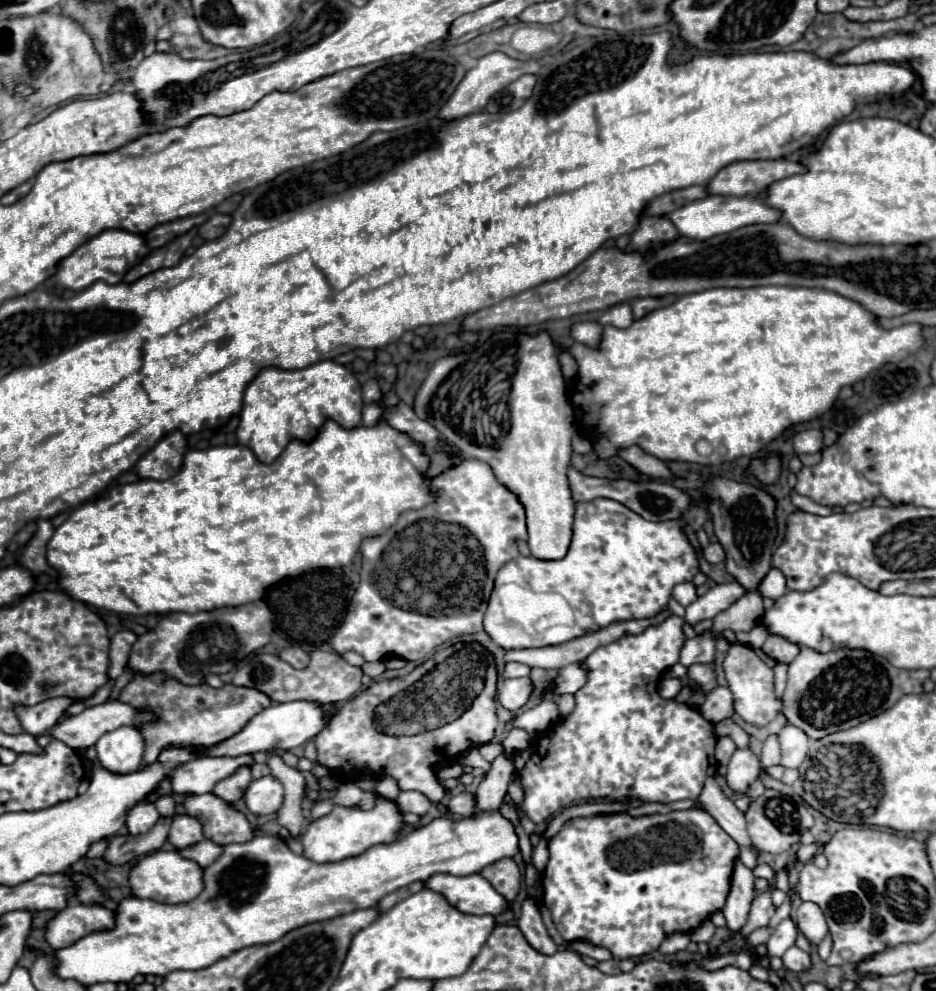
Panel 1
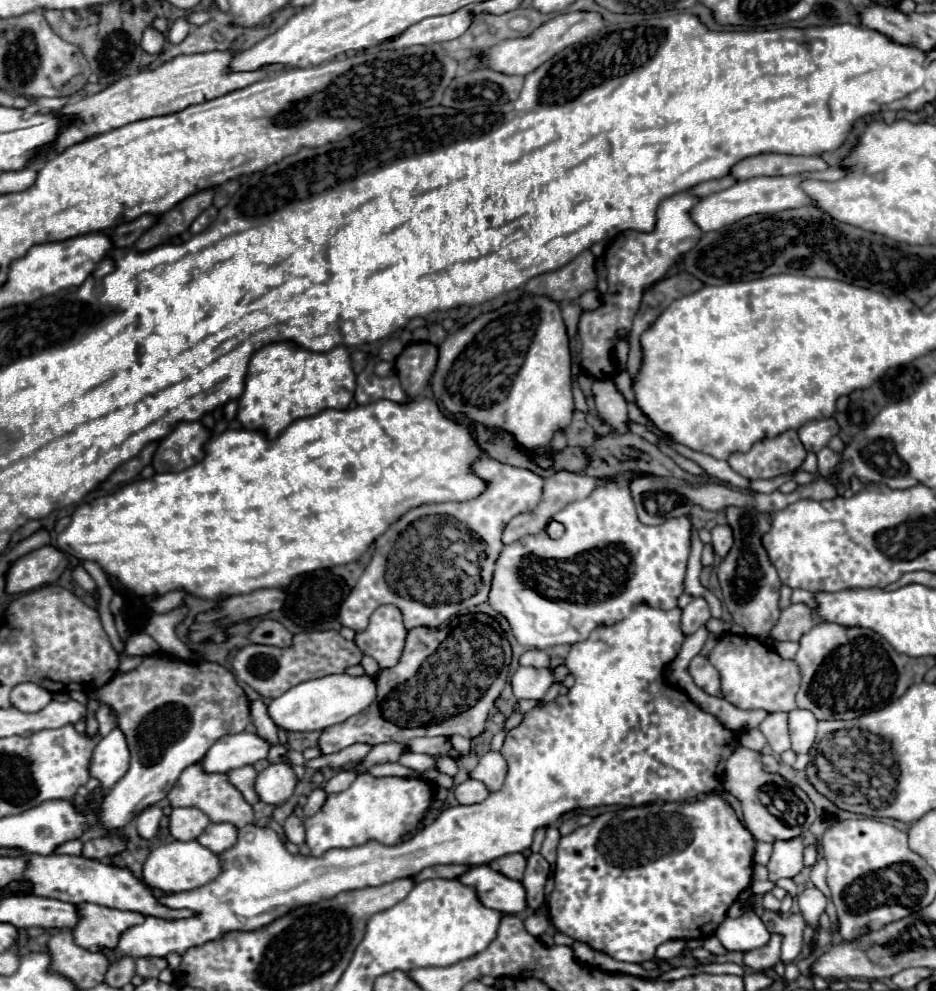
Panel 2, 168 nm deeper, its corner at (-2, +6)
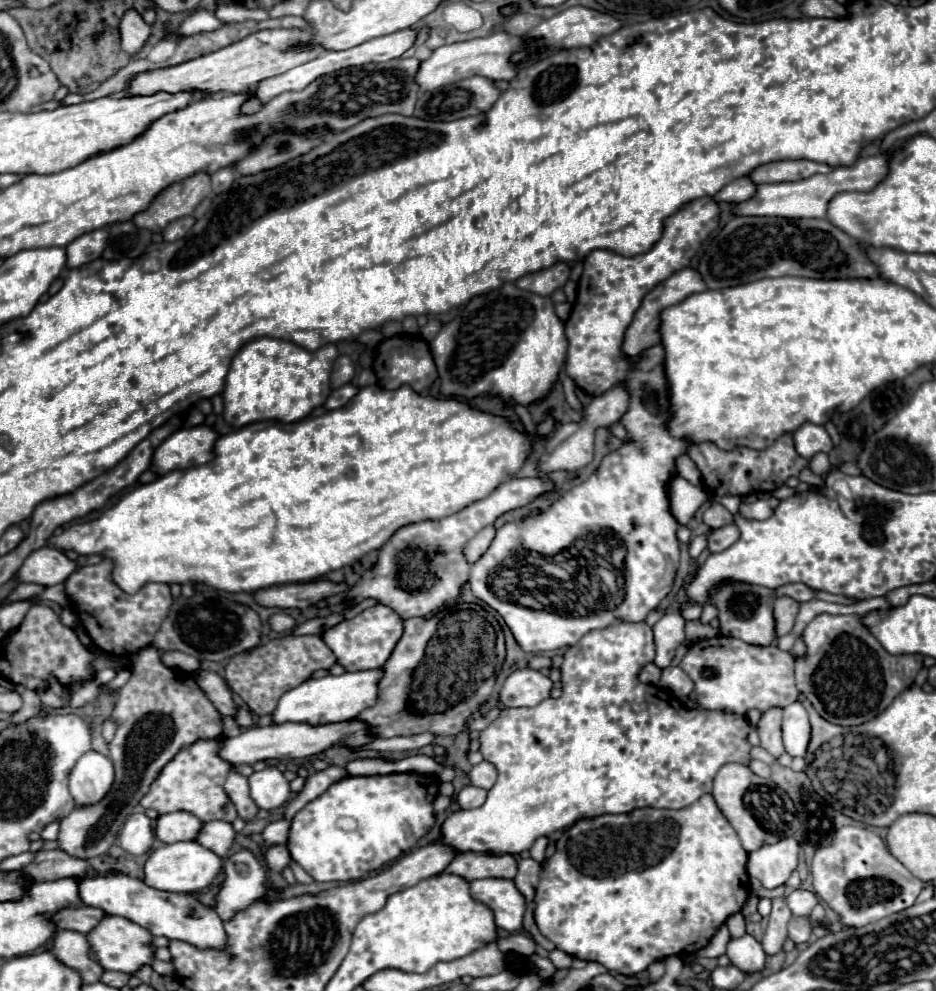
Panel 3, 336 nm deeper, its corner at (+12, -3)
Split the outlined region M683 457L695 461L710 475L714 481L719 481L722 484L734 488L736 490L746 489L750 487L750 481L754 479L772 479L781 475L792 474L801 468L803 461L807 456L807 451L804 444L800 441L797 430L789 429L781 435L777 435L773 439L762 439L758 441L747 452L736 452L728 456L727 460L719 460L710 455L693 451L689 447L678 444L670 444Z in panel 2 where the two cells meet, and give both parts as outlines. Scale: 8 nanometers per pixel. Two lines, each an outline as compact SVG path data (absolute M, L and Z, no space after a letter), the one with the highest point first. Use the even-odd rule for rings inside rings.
M789 429L773 439L758 441L747 452L732 453L727 463L749 481L768 480L798 471L806 456L797 430Z
M670 444L671 448L673 448L678 453L682 454L683 457L690 459L691 461L695 461L710 475L714 481L719 481L722 484L727 484L727 486L734 488L736 490L746 489L750 487L749 479L745 479L740 474L736 474L736 471L733 471L727 460L719 460L715 457L711 457L710 455L705 455L704 453L699 453L693 451L689 447L678 444Z

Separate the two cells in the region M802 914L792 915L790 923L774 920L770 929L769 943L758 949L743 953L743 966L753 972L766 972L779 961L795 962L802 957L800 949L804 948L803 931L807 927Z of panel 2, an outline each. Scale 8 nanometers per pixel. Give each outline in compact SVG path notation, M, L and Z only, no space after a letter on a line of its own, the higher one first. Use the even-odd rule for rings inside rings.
M802 914L792 915L790 923L774 920L770 934L780 935L781 938L781 961L786 963L795 962L802 957L800 949L804 948L803 931L807 927Z
M771 934L769 943L758 949L743 953L743 966L753 972L766 972L781 961L781 938L780 935Z

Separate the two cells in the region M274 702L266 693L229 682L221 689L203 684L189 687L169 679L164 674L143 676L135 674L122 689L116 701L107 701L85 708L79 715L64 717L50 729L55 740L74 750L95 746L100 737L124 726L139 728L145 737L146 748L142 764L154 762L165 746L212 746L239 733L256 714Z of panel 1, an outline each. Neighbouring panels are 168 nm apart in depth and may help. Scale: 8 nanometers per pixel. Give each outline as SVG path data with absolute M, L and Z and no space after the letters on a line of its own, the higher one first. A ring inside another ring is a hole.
M135 674L122 689L118 700L138 708L153 709L157 719L141 725L139 731L145 737L146 748L142 764L154 762L159 750L165 746L212 746L239 733L256 714L274 702L266 693L250 687L236 686L229 682L221 689L203 684L189 687L169 679L164 674L143 676Z
M117 700L107 701L94 707L85 708L79 715L64 717L48 733L55 740L62 741L68 747L79 751L82 748L86 749L87 747L95 746L100 737L109 731L114 731L124 726L140 728L141 725L147 725L147 723L156 721L156 719L156 711L153 709L134 707Z

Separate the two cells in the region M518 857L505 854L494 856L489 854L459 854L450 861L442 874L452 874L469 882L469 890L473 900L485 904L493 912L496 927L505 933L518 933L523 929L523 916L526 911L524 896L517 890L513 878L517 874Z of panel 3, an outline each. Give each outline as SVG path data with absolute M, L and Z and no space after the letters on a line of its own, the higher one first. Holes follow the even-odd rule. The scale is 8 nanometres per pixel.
M459 854L450 861L442 874L452 874L464 878L467 882L486 878L503 878L513 880L517 874L518 857L505 854L494 856L489 854Z
M503 878L472 880L469 882L469 890L473 900L485 904L493 912L499 931L513 934L523 929L527 903L513 880Z

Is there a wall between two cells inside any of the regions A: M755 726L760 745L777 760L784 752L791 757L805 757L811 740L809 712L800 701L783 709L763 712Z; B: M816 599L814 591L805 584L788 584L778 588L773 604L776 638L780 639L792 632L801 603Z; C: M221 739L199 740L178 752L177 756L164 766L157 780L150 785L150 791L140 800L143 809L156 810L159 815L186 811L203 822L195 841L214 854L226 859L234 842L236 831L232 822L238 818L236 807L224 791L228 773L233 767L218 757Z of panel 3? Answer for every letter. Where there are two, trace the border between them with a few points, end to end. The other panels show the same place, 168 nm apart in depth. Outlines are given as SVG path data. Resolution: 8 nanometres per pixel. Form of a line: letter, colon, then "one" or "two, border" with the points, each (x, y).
A: two, border (783, 709), (780, 732), (785, 751)
B: two, border (775, 597), (789, 596), (800, 603)
C: two, border (231, 823), (221, 819), (212, 819), (203, 824)

